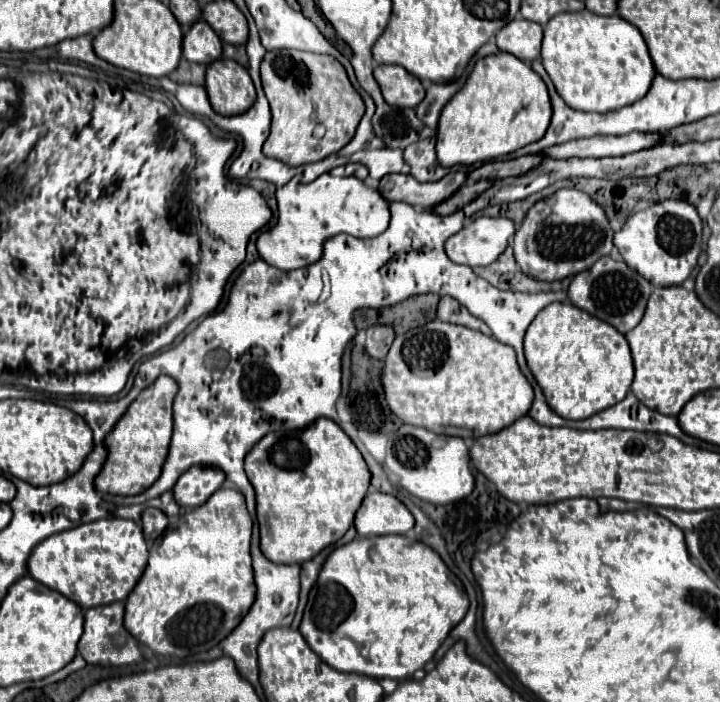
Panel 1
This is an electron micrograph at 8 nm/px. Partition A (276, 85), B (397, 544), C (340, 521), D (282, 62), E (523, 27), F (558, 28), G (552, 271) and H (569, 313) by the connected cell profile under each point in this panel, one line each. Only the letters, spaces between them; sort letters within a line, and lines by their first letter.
A D
B
C
E
F
G
H

